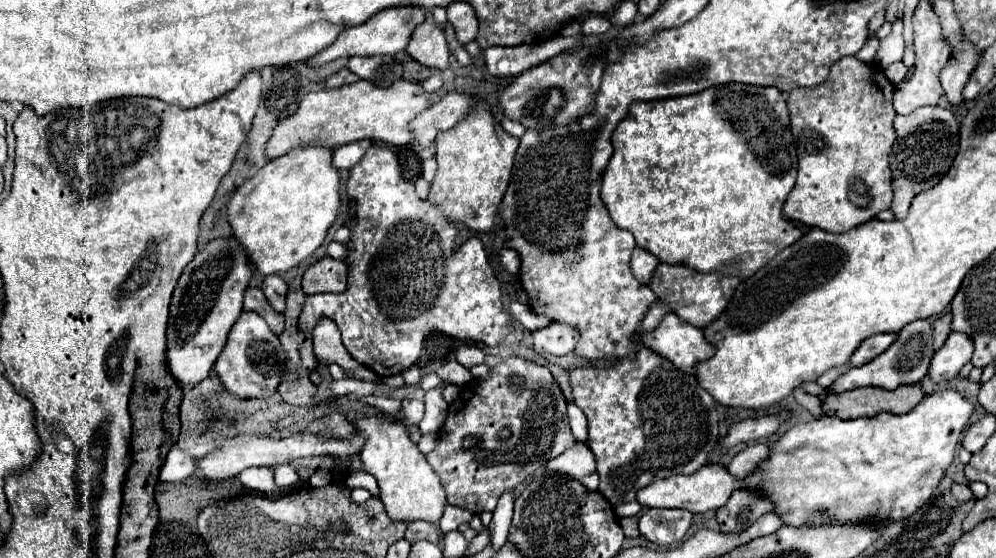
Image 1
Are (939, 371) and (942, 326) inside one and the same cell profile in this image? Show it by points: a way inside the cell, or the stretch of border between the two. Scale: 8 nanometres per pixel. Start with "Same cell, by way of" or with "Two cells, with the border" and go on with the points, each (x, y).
Two cells, with the border (936, 351), (939, 348), (941, 348), (943, 344), (945, 344), (947, 338), (949, 337), (949, 334), (951, 334), (952, 331)

